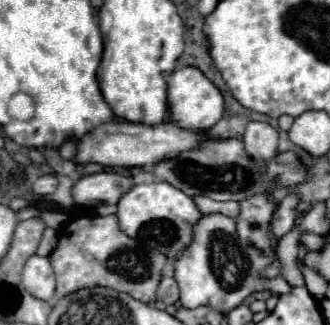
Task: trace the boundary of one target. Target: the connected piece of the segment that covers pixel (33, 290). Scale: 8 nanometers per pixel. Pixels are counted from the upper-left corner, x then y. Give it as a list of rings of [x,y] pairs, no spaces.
[[[32,256],[22,270],[22,284],[26,292],[40,300],[50,300],[54,296],[54,272],[48,258]]]

